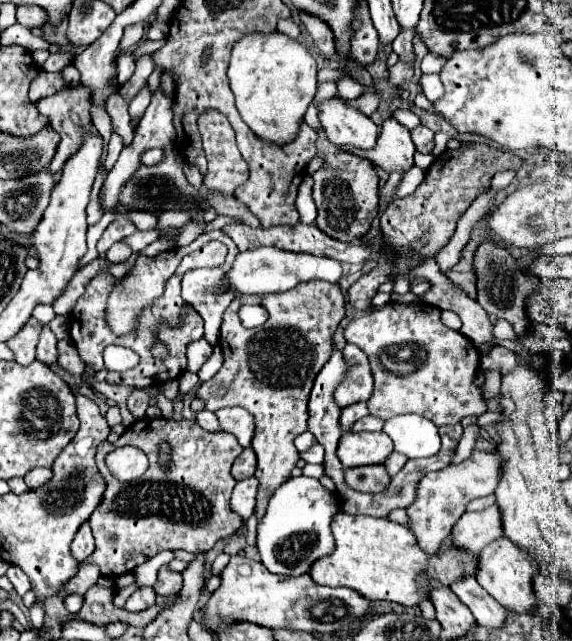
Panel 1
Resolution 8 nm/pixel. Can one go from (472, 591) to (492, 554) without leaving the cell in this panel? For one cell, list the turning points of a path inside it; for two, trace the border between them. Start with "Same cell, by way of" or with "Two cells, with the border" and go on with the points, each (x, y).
Two cells, with the border (474, 576), (479, 585), (482, 585), (483, 589), (488, 591), (491, 597), (494, 597), (504, 608)

